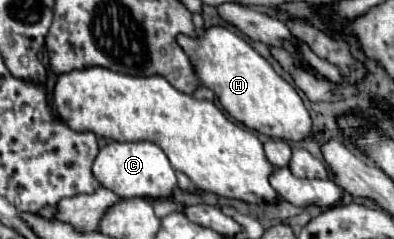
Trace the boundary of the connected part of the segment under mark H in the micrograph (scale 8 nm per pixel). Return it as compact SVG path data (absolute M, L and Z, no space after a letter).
M210 26L198 36L180 34L176 40L180 48L190 56L200 84L218 96L222 108L234 120L242 122L250 130L256 130L258 134L288 142L304 140L310 134L312 120L298 92L286 80L282 80L274 68L240 36L228 28Z

